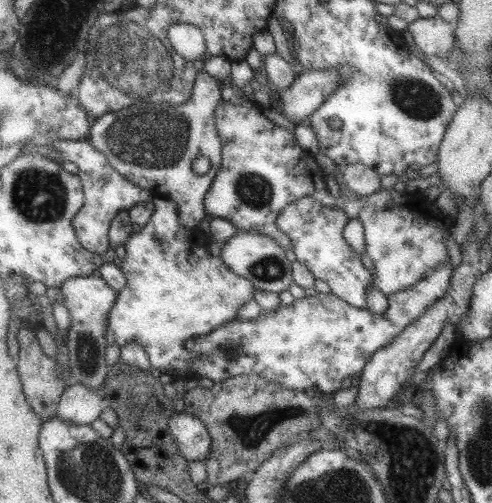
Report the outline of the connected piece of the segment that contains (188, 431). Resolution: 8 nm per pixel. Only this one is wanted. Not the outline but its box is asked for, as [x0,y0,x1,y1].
[169,411,211,460]

